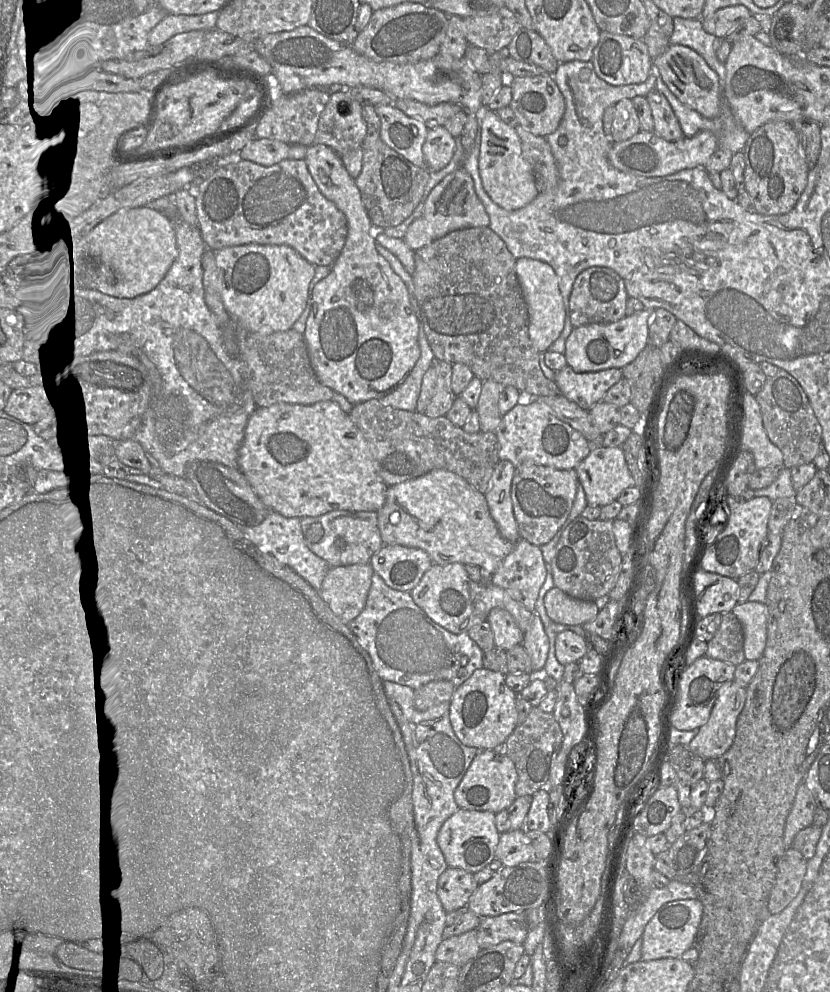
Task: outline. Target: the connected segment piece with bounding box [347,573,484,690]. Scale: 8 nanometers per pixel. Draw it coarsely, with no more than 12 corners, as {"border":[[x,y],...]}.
{"border":[[372,575],[347,626],[382,681],[458,687],[484,652]]}

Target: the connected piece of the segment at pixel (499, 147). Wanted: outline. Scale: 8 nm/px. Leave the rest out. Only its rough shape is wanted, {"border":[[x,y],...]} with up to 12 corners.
{"border":[[487,110],[478,168],[507,211],[539,194],[515,128]]}

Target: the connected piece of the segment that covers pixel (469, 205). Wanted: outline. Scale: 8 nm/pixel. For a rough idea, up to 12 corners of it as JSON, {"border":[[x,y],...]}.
{"border":[[462,166],[429,193],[403,240],[416,251],[448,233],[489,227]]}

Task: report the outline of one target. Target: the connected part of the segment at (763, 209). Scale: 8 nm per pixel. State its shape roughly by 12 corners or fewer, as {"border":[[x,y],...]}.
{"border":[[763,124],[742,153],[765,216],[792,211],[809,171],[792,125]]}

